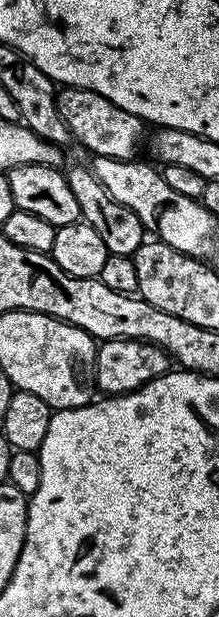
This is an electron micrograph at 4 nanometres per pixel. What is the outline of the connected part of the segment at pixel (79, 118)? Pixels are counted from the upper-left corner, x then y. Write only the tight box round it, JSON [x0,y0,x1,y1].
[57,87,147,159]

